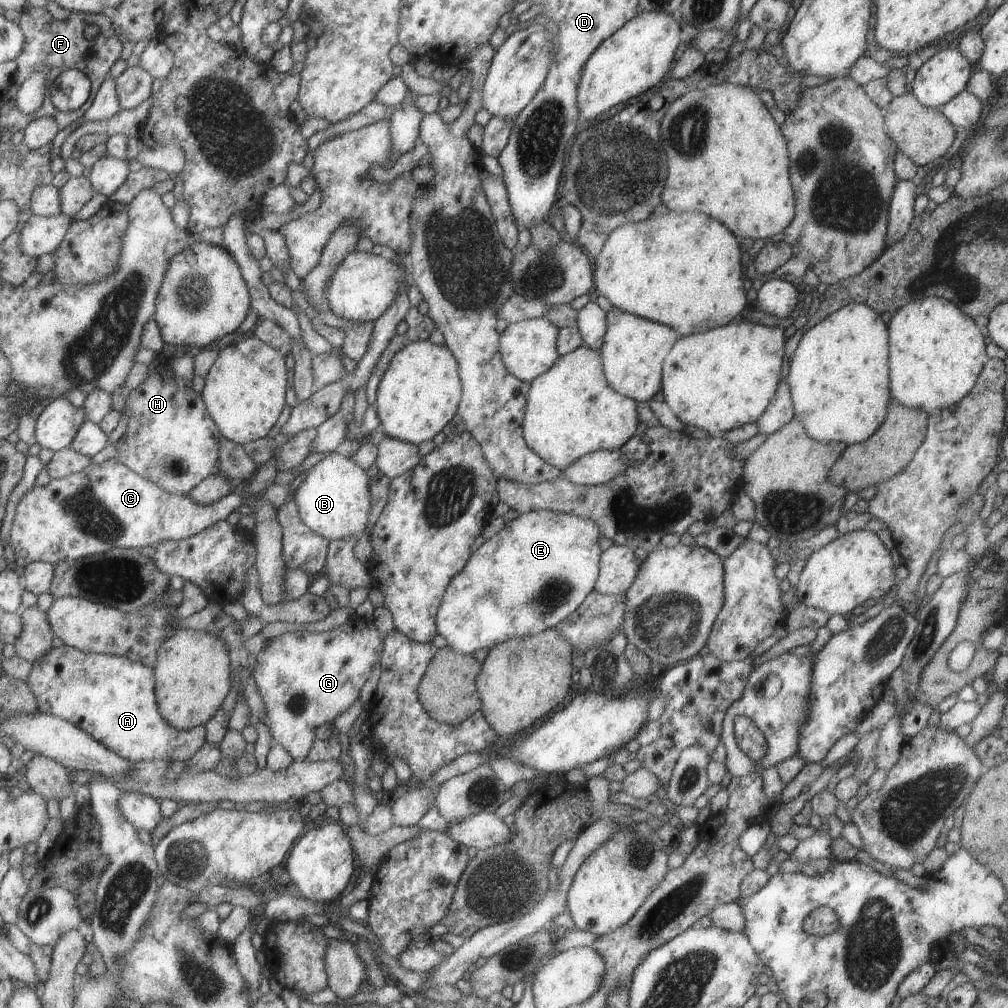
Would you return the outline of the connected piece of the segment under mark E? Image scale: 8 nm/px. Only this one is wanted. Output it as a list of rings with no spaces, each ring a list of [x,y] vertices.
[[[545,509],[520,513],[473,550],[463,568],[451,578],[435,617],[436,632],[455,652],[471,655],[479,648],[490,649],[507,639],[553,628],[594,589],[601,554],[599,539],[599,530],[591,520]]]

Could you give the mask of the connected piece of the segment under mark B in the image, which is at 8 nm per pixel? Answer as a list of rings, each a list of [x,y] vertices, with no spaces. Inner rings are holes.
[[[335,452],[319,460],[305,474],[305,479],[293,491],[293,503],[299,512],[301,522],[315,534],[330,540],[359,537],[367,532],[370,499],[367,474],[350,458]]]

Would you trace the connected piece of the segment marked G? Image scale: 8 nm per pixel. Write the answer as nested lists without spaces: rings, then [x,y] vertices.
[[[359,617],[356,620],[347,620],[345,623],[327,631],[315,633],[313,631],[296,631],[285,632],[280,636],[271,638],[263,644],[260,651],[257,653],[255,659],[255,666],[251,678],[257,688],[257,692],[261,697],[261,700],[265,706],[266,725],[271,736],[273,743],[277,743],[281,748],[287,750],[287,754],[291,756],[292,760],[305,760],[305,754],[309,752],[312,742],[314,741],[314,730],[317,726],[321,726],[323,723],[333,723],[333,720],[339,714],[343,714],[356,700],[359,698],[359,690],[365,683],[372,668],[376,663],[379,663],[381,651],[382,651],[382,638],[379,637],[379,633],[375,626],[373,626],[371,618]]]

